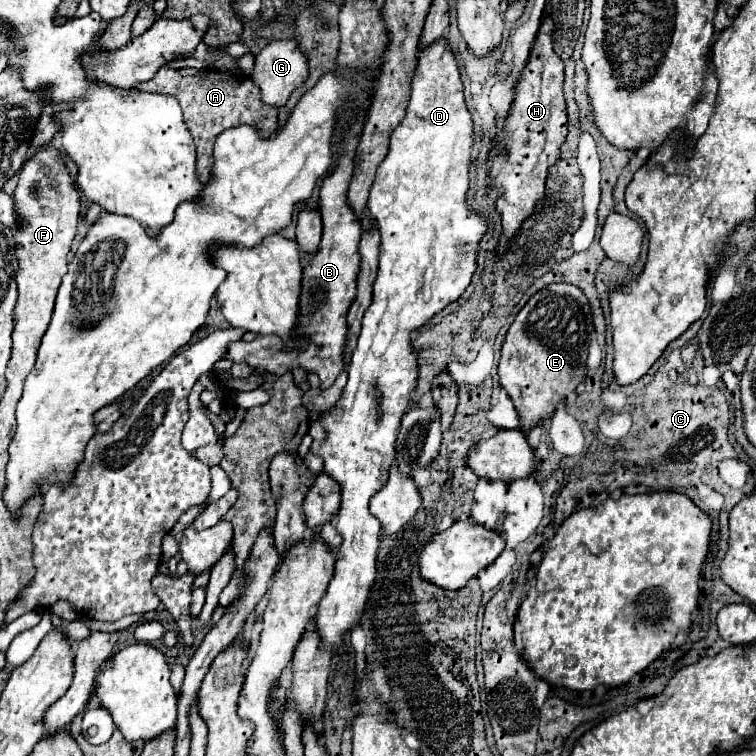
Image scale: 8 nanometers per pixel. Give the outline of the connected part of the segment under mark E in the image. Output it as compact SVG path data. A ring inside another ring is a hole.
M549 284L529 298L509 326L497 372L501 386L507 390L521 416L523 432L551 416L557 402L575 392L585 380L591 322L589 302L577 286Z

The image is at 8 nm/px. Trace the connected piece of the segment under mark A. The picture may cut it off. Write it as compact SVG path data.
M161 68L155 74L155 78L139 84L137 90L169 94L179 100L181 110L185 114L185 124L191 130L195 146L197 146L199 182L207 182L207 178L209 178L207 170L211 168L213 142L219 132L233 128L237 124L253 124L265 136L269 136L277 128L277 106L263 104L261 96L259 96L259 88L245 74L233 76L231 72L219 72L219 70L215 72L215 70L195 70L195 68L183 68L183 70Z

